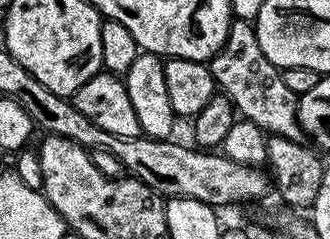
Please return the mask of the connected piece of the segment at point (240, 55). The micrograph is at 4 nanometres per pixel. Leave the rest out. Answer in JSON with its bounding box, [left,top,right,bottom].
[208,18,303,140]

